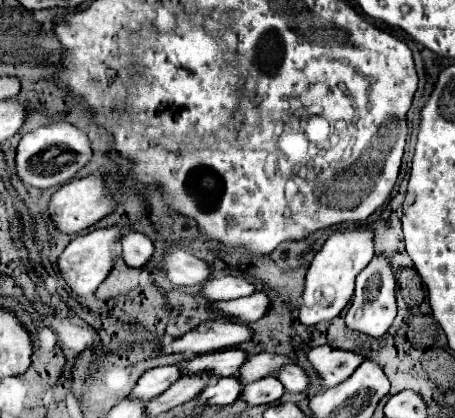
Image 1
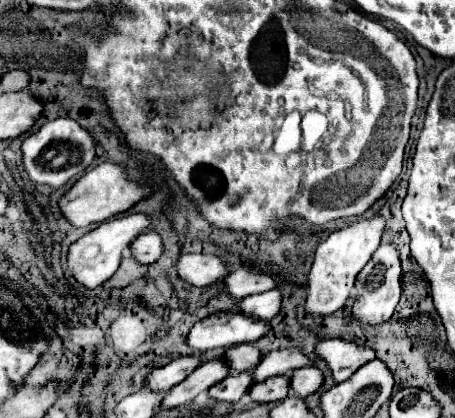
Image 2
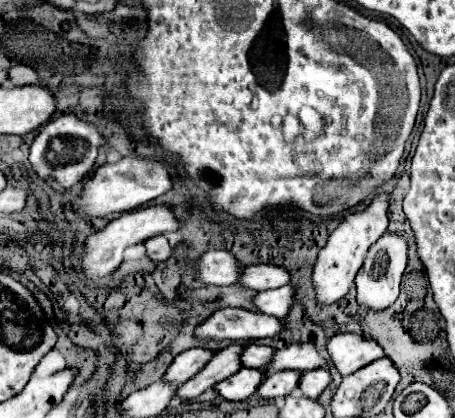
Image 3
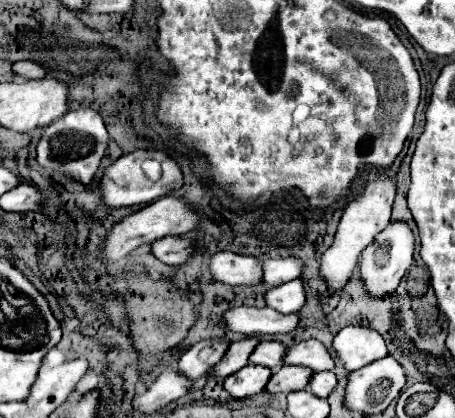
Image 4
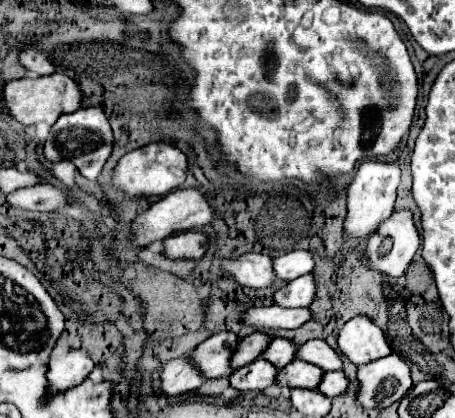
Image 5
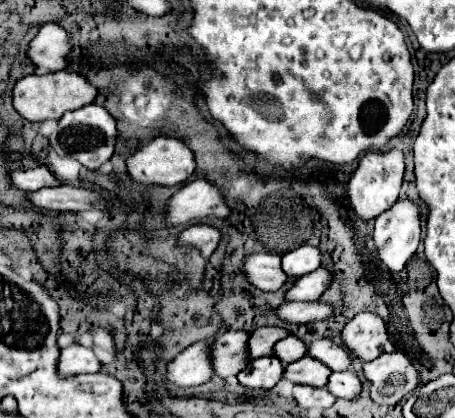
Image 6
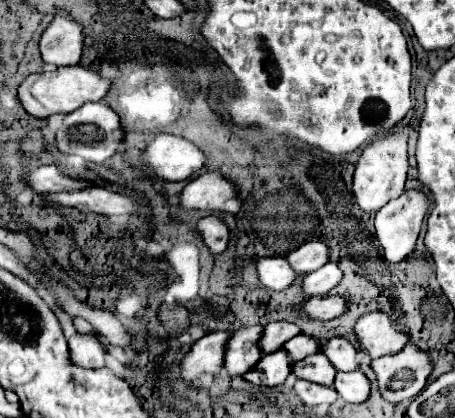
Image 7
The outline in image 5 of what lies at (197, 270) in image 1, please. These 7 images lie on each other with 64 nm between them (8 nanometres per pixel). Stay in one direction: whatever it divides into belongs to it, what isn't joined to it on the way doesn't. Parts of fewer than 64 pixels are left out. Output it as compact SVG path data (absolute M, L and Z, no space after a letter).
M244 254L238 260L224 260L222 268L240 284L248 288L272 288L278 280L272 272L272 258L268 254Z

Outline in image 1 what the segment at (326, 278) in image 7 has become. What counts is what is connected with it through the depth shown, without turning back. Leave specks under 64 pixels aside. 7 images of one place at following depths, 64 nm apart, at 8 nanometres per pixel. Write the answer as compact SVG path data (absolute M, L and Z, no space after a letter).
M258 290L252 296L246 298L236 298L236 300L228 300L228 302L216 302L214 308L218 308L222 314L236 318L240 322L254 322L260 320L262 316L268 314L268 308L272 308L272 300L268 296L268 292Z

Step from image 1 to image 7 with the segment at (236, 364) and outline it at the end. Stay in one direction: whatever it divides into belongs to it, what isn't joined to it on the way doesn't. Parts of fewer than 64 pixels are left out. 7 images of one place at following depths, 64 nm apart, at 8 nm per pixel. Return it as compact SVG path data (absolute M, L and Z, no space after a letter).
M298 334L292 340L288 340L284 344L284 350L290 352L292 360L304 360L306 356L316 354L316 348L320 348L320 340L316 336L306 336L306 334Z

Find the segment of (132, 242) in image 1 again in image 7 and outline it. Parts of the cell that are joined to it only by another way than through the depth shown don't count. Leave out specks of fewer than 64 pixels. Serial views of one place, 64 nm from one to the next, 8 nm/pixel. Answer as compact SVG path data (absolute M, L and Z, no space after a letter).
M208 214L202 220L198 220L196 230L202 234L202 238L204 238L204 242L212 254L222 254L228 248L230 230L222 218Z

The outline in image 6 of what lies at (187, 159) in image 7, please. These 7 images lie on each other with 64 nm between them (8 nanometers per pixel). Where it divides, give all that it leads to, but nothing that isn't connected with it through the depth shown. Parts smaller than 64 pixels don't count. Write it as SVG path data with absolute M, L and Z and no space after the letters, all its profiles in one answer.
M156 136L128 158L128 174L140 184L174 186L196 170L196 154L178 138Z

